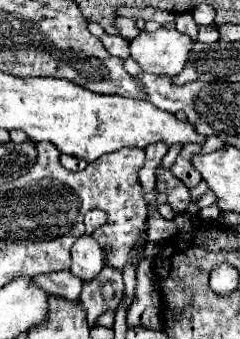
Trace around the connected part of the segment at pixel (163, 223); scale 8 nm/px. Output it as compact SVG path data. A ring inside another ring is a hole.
M158 211L150 212L147 219L148 240L157 241L175 237L178 227L173 220L164 219Z

